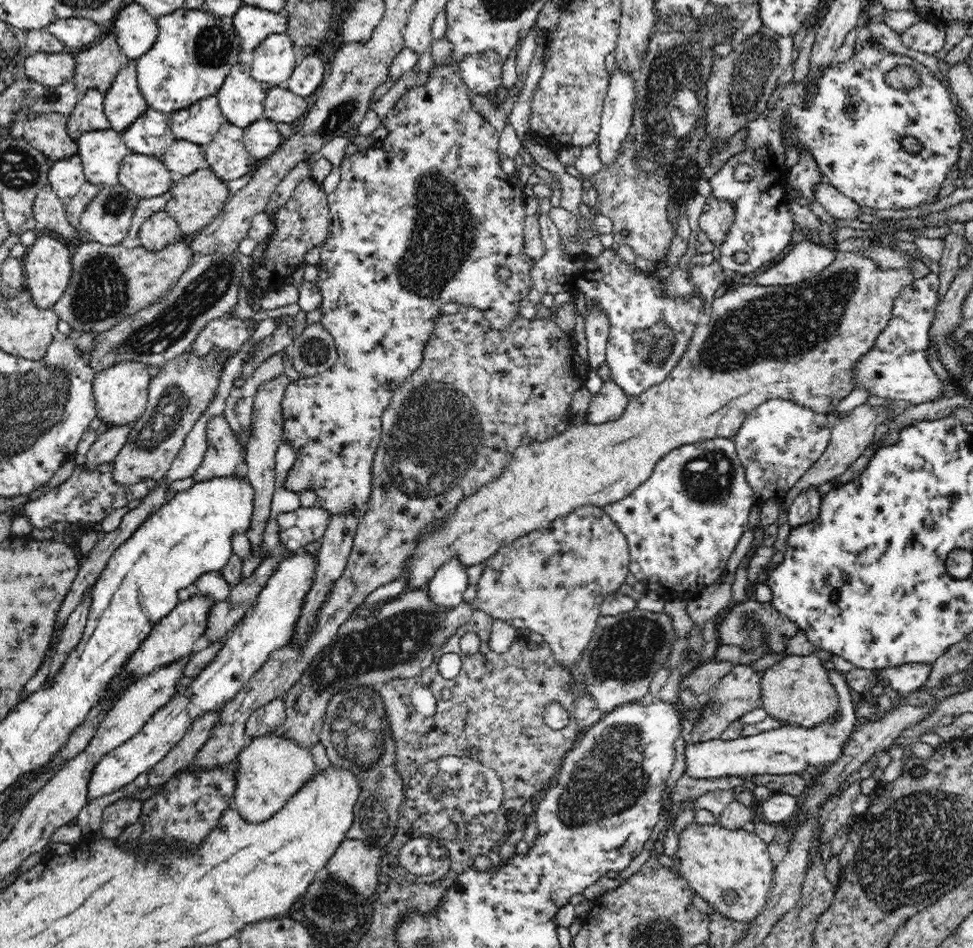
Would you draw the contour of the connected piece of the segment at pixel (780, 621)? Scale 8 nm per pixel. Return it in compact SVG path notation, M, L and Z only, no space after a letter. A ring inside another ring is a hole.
M754 596L745 602L734 604L717 619L717 630L720 632L719 644L738 645L742 649L755 649L766 644L767 653L777 653L784 656L786 642L800 631L799 627L779 613L778 609L769 601L765 604L758 602Z

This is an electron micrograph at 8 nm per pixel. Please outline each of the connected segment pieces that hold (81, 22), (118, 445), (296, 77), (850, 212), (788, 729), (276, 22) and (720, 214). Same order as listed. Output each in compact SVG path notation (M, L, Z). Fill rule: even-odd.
M82 17L60 19L51 22L46 27L47 31L63 44L64 48L73 52L94 42L105 29L104 26Z
M132 423L108 426L105 432L97 436L96 441L84 456L85 462L82 465L88 471L93 471L98 465L113 462L122 450L122 446L126 444L130 430L132 430Z
M315 54L308 55L295 66L294 73L288 78L289 90L304 98L314 95L322 85L324 74L324 62Z
M816 184L814 198L835 219L854 221L861 215L859 205L831 184Z
M828 671L831 683L839 695L839 716L833 721L806 728L786 724L774 730L766 730L754 736L740 736L733 740L706 740L685 746L686 767L684 773L694 778L722 778L723 776L744 776L746 774L797 774L808 770L808 766L822 768L838 760L842 746L850 732L859 724L855 715L855 704L847 682L840 671Z
M242 5L233 16L234 29L238 33L241 51L253 50L271 34L286 33L288 19L283 12L275 13L255 6Z
M706 178L695 180L694 186L696 193L704 196L706 206L706 212L702 213L699 219L699 229L707 234L708 240L713 242L716 251L724 244L726 234L734 222L734 205L714 198L711 195L712 187Z

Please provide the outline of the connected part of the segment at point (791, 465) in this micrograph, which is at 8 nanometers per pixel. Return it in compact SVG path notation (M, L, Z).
M772 399L757 406L746 418L738 432L733 436L738 460L746 469L746 483L752 487L758 504L768 500L782 502L785 494L806 474L806 471L820 456L831 439L832 417L814 412L797 402L786 399Z

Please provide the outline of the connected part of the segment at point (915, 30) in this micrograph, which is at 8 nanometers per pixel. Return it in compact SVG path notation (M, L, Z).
M927 20L912 24L900 37L904 45L918 52L936 54L944 48L944 28Z

